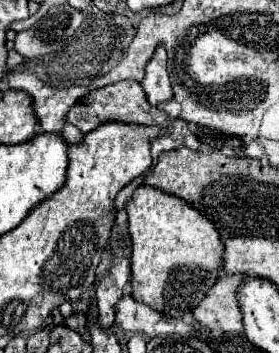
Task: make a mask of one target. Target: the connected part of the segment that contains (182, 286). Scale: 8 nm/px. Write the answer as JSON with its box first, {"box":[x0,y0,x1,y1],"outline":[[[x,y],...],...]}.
{"box":[126,184,224,318],"outline":[[[142,184],[134,192],[134,200],[126,206],[126,210],[132,236],[132,298],[148,304],[150,308],[156,308],[166,316],[182,318],[198,306],[202,296],[206,296],[206,292],[214,286],[214,280],[218,280],[220,276],[224,244],[218,230],[202,212],[182,202],[182,198],[176,198],[146,184]]]}

